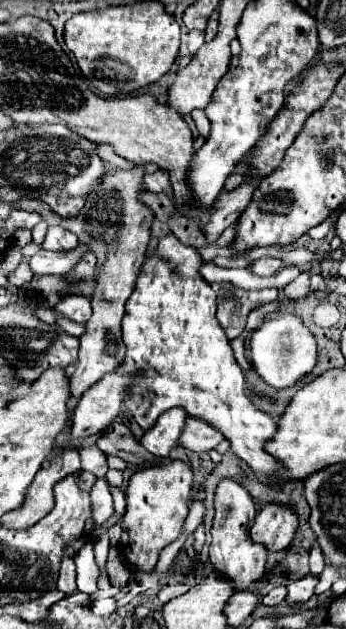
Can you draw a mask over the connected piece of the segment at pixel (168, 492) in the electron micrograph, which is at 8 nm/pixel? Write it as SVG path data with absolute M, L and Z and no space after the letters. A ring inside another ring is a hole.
M166 461L156 467L136 471L126 487L126 513L122 519L120 555L136 569L152 571L160 551L178 539L188 517L194 473L184 461Z

